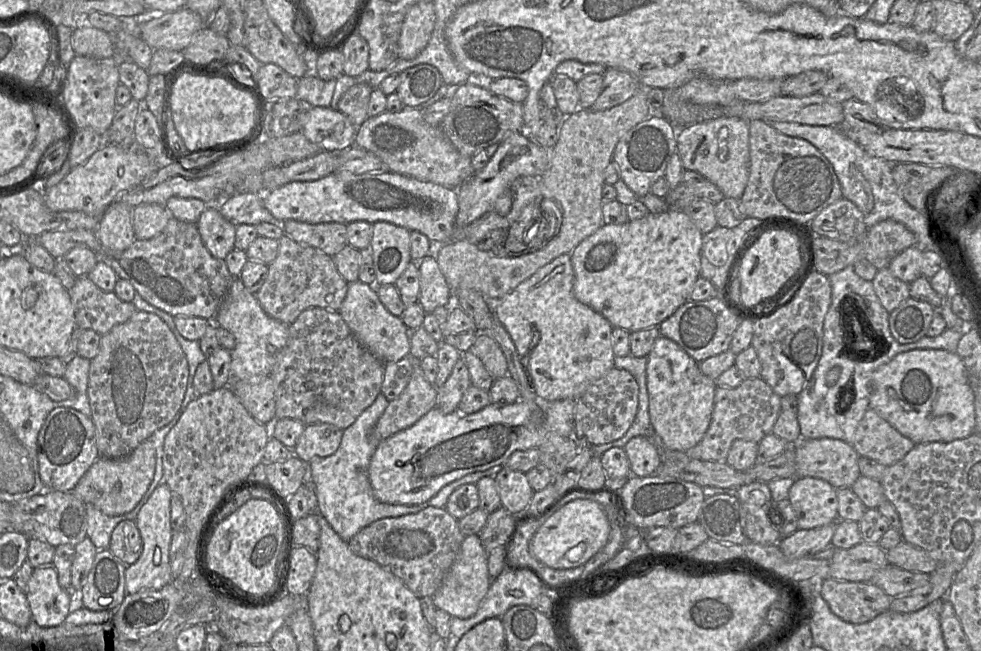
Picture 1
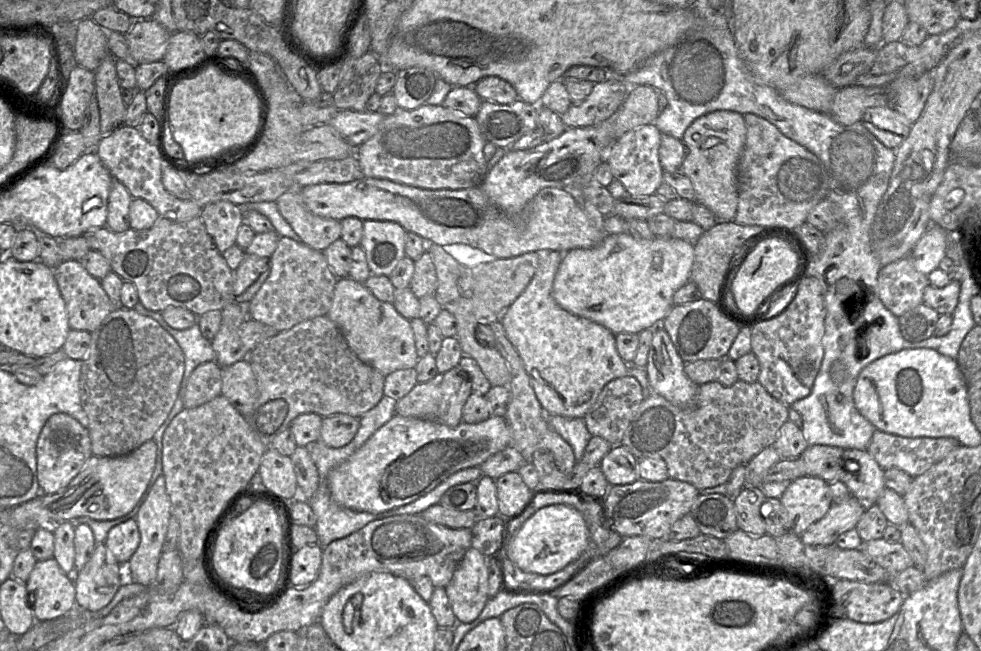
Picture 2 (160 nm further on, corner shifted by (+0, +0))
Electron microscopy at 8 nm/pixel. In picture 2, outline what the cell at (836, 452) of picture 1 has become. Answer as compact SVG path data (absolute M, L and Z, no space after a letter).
M844 449L840 458L841 480L865 504L876 504L886 488L884 469L867 450Z

